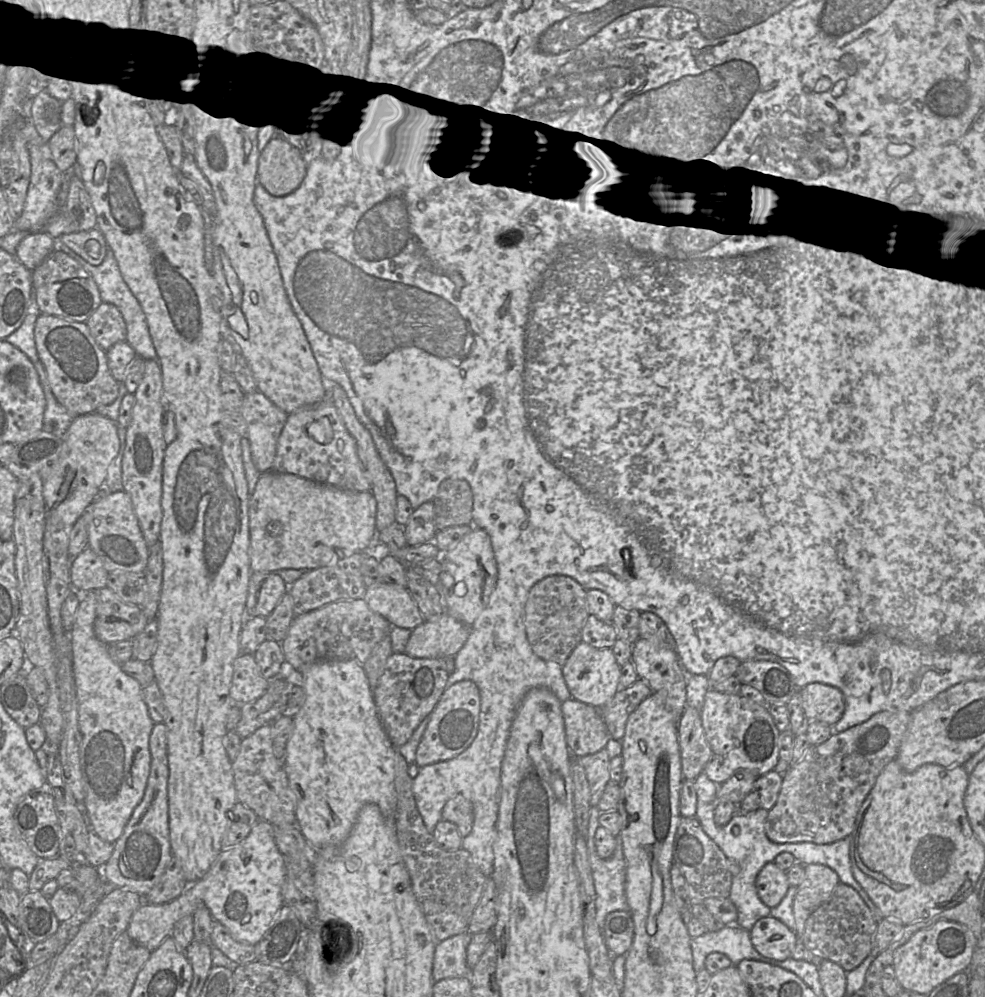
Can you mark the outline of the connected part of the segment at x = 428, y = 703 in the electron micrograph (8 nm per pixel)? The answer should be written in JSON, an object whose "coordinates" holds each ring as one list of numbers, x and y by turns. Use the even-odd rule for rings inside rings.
{"coordinates":[[405,652,389,656,372,695,382,726,395,748,404,745,424,718,431,714,447,688,448,677,443,659,412,658]]}

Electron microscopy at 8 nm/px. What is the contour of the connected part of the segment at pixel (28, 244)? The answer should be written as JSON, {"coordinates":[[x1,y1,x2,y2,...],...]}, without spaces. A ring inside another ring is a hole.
{"coordinates":[[31,232,18,244,15,255,32,271,55,249,56,240,48,233]]}

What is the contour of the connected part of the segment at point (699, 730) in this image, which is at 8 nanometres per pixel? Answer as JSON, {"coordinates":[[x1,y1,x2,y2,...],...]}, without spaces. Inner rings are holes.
{"coordinates":[[685,707,677,721,677,736,683,779,694,781,712,756,699,710]]}

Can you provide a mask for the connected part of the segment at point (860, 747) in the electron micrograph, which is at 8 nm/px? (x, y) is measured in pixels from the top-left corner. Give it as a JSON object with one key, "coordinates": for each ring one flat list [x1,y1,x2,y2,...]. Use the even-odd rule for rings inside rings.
{"coordinates":[[881,711,861,724,831,735,819,745,810,745,802,758,783,774,777,801,768,810,764,822,768,839,779,844,796,842,829,844,851,835,858,811,873,788,877,777,898,754,908,727,910,713,907,711]]}

